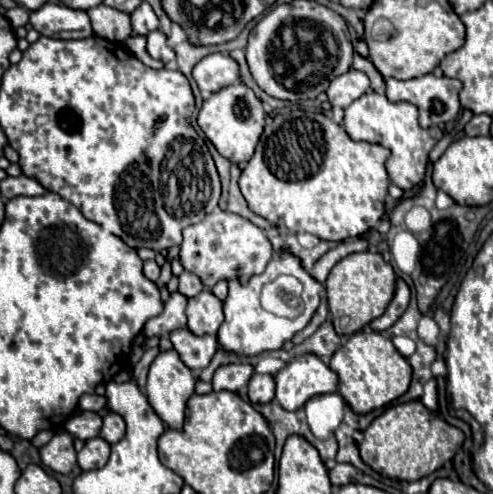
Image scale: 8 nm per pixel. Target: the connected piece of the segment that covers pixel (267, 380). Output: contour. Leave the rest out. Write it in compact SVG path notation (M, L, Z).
M253 374L249 380L249 400L257 402L271 402L275 398L275 380L269 374Z

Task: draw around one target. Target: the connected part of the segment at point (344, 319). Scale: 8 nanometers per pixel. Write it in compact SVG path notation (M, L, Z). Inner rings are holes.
M367 250L367 252L349 254L333 266L333 270L325 280L325 290L335 332L339 336L351 336L385 312L389 300L393 298L395 272L391 264L387 264L377 252Z

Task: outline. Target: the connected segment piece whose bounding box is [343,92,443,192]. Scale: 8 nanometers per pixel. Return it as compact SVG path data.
M367 92L361 98L357 98L351 106L345 108L345 120L343 120L343 128L353 140L381 144L391 150L387 174L391 182L405 192L421 184L427 170L429 152L443 138L443 132L437 126L421 128L417 118L419 118L419 112L413 104L393 104L387 100L385 94Z

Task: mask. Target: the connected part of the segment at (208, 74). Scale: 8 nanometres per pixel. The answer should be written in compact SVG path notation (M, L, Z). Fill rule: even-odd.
M215 52L193 68L193 78L201 92L217 92L239 82L239 64L227 52Z

